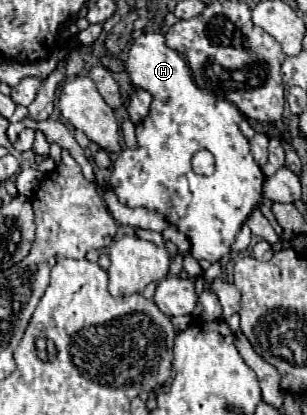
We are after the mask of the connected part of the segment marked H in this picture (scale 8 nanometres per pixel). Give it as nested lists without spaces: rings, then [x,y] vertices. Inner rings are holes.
[[[143,33],[133,41],[127,61],[127,73],[131,75],[131,83],[135,87],[141,87],[153,95],[153,103],[149,117],[145,117],[135,127],[139,147],[123,149],[113,163],[111,187],[123,205],[159,211],[171,225],[185,233],[191,241],[191,253],[197,261],[219,261],[223,255],[231,253],[235,235],[239,233],[249,213],[259,207],[263,199],[261,189],[265,175],[251,157],[249,141],[239,131],[239,121],[243,121],[243,115],[233,103],[217,99],[213,93],[199,89],[191,79],[187,61],[165,45],[165,37],[161,33]],[[199,149],[207,149],[215,155],[215,173],[211,177],[203,177],[191,171],[191,157]]]

